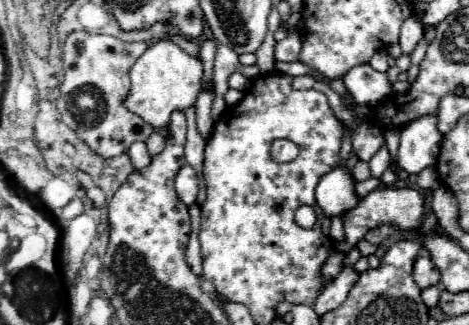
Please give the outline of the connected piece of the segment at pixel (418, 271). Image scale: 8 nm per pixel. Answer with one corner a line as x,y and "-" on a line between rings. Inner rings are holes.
423,248
419,250
419,256
413,264
413,280
419,288
429,288
429,286
439,284
437,268
433,266
433,260
429,258
429,254

